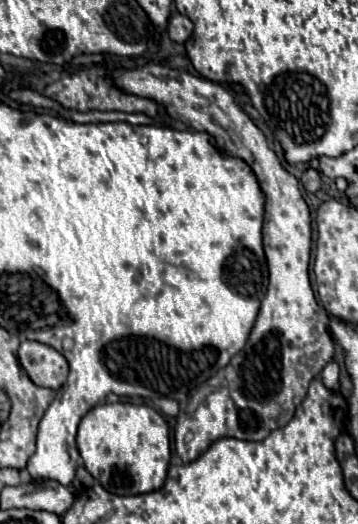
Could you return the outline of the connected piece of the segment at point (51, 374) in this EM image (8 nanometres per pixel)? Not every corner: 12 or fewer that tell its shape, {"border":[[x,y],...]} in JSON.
{"border":[[26,339],[18,359],[40,387],[58,389],[68,377],[66,357]]}

